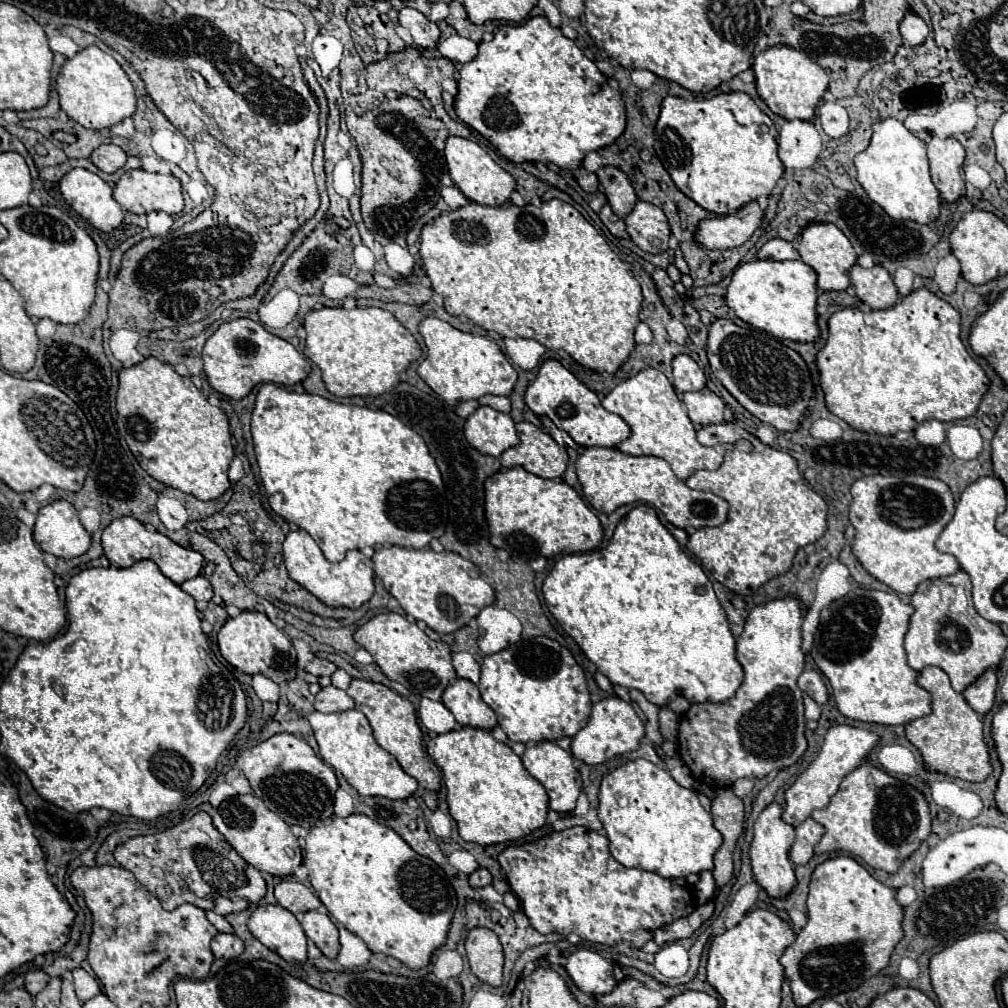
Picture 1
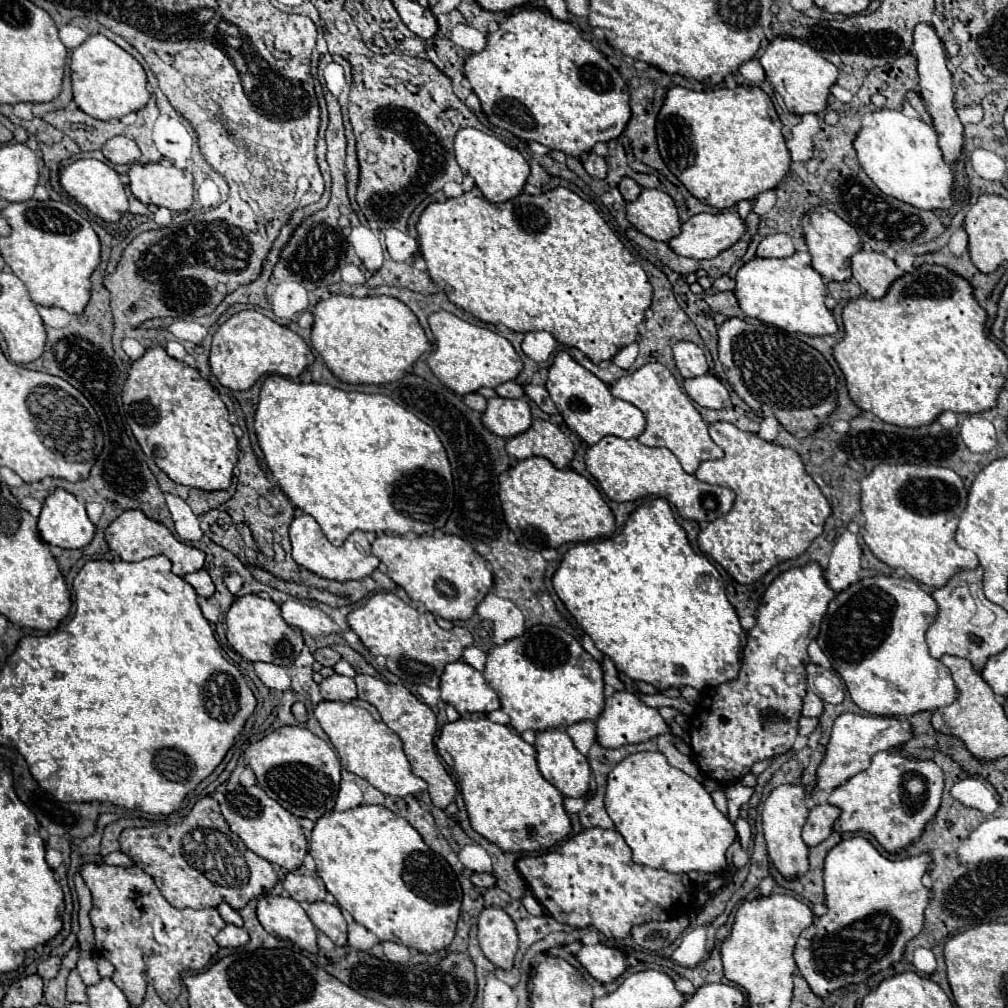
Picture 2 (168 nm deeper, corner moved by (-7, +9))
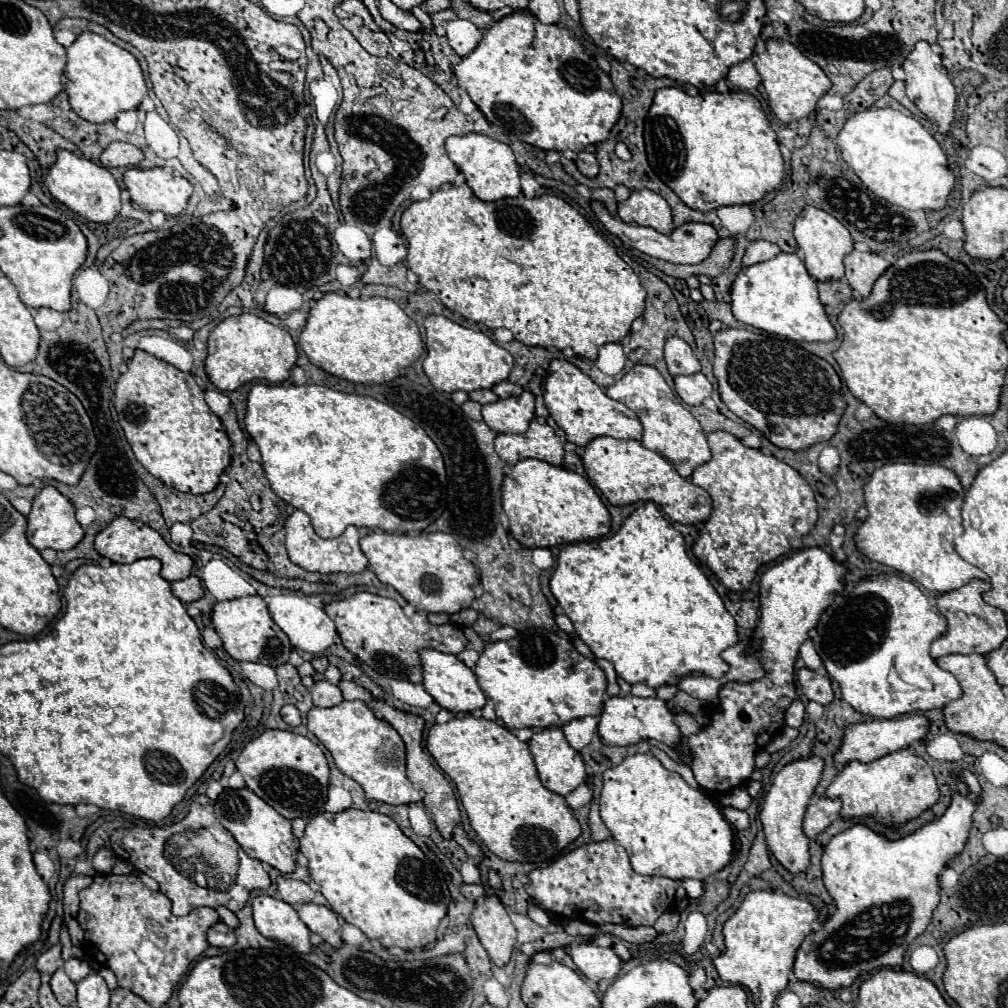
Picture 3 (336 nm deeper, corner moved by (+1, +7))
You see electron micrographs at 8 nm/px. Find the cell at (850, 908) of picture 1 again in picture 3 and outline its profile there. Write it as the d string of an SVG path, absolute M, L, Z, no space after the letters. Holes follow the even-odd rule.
M965 771L961 773L961 777L969 785L969 797L953 795L951 805L941 819L923 825L919 831L911 833L909 837L903 837L899 841L887 841L885 837L877 835L865 825L853 825L851 829L835 835L825 845L825 853L821 857L823 883L827 893L833 897L835 911L821 925L819 931L813 931L803 939L793 965L793 973L799 981L807 981L819 985L821 989L833 991L849 987L859 973L867 973L881 967L895 967L903 963L905 949L917 935L925 931L931 913L939 903L939 885L937 885L939 873L945 869L945 863L951 857L963 851L965 841L969 837L971 813L975 811L977 793L981 793L981 787L973 773Z

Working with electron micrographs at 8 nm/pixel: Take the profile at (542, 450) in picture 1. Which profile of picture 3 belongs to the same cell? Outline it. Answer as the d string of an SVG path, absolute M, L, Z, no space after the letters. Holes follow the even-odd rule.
M531 421L529 429L519 435L499 433L495 437L495 451L509 465L527 457L535 457L551 465L563 463L563 445L559 437L549 425L541 425L537 421Z

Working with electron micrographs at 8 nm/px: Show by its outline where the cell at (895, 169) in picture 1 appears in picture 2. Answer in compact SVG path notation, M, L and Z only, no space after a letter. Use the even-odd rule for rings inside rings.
M879 109L873 111L875 127L861 127L855 135L853 147L859 163L871 181L885 193L917 209L949 209L953 171L943 161L943 153L937 143L937 133L921 119L911 119L901 111Z

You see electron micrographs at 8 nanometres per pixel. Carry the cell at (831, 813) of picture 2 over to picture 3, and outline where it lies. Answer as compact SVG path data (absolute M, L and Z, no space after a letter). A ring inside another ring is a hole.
M813 797L807 813L805 813L805 821L803 821L803 833L813 839L819 833L823 833L835 819L839 819L839 809L841 809L841 801L839 799L829 799L829 797Z

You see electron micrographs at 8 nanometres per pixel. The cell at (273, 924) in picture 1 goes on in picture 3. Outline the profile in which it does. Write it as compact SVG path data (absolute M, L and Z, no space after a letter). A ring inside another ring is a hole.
M257 895L251 901L251 907L255 927L263 937L291 945L299 953L311 953L309 927L289 903L269 895Z

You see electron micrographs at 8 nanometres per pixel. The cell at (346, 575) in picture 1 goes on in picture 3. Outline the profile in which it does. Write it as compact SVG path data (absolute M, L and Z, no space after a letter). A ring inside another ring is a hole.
M295 509L293 515L285 523L285 547L289 553L291 563L315 571L315 573L361 573L367 567L367 557L363 555L359 547L359 533L357 527L347 527L341 537L335 537L333 541L325 541L319 535L315 535L309 515Z

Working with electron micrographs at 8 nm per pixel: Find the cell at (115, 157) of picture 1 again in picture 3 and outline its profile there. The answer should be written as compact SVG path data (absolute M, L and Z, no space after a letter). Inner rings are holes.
M123 141L109 143L107 149L99 157L101 165L105 165L107 169L111 169L111 167L135 167L135 165L139 165L141 159L143 159L141 149L137 149L131 143L123 143Z

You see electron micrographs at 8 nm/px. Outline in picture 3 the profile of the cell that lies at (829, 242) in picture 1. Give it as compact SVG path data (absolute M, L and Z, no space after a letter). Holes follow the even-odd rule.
M809 205L797 217L793 233L799 243L799 249L803 249L805 253L805 267L815 281L829 281L843 277L843 257L849 251L853 251L853 237L833 215Z

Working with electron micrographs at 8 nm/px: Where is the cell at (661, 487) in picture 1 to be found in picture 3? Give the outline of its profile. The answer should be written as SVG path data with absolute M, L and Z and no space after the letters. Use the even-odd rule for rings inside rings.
M595 437L583 453L583 467L591 483L603 493L611 505L629 505L635 501L653 501L669 519L685 525L703 523L709 519L713 501L711 495L683 479L675 467L659 453L645 449L639 441L623 441L615 437Z

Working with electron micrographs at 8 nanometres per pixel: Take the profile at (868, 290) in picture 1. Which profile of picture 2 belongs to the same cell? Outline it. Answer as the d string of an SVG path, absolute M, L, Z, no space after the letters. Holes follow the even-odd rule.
M865 249L851 257L851 267L855 281L873 299L881 299L889 285L903 275L903 269L899 269L893 259L885 257L883 253Z

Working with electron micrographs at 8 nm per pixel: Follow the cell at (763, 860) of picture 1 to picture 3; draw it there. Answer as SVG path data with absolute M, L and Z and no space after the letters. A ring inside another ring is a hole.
M807 757L793 761L785 765L773 779L769 793L763 801L763 807L759 811L759 819L763 823L765 841L769 851L775 855L775 859L789 871L789 873L801 873L809 867L809 839L805 837L801 823L805 809L809 805L809 799L821 779L823 761L819 757Z

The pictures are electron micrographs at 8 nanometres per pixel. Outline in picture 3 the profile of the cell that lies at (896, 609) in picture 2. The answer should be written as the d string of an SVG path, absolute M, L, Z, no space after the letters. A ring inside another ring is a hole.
M889 575L889 577L881 577L881 579L865 579L865 581L859 581L859 583L849 583L845 585L843 593L837 595L837 599L825 609L825 613L821 615L815 631L817 635L813 637L813 643L815 643L815 649L829 673L831 679L835 679L841 687L841 695L843 699L859 713L863 715L869 715L869 717L885 717L885 719L891 719L891 717L899 717L899 715L905 715L905 713L923 713L923 711L929 711L929 709L941 709L945 707L947 703L951 703L953 699L959 699L961 697L961 687L955 679L953 673L949 671L943 671L941 667L937 667L935 659L929 655L929 647L933 643L933 639L937 639L943 631L947 629L947 621L945 617L937 611L937 607L919 591L919 587L907 579L901 579L897 575Z

